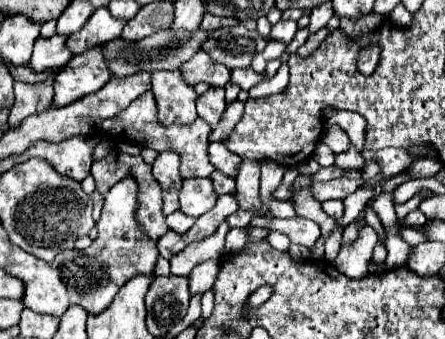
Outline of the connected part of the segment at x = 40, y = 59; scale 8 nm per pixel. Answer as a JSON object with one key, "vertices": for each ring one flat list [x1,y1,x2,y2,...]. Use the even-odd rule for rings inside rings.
{"vertices":[[53,35,51,39,39,37,33,47,33,57,29,61,31,67,35,67,35,71,43,71,43,69,67,65,73,53,67,49,65,41,67,41,67,35]]}

